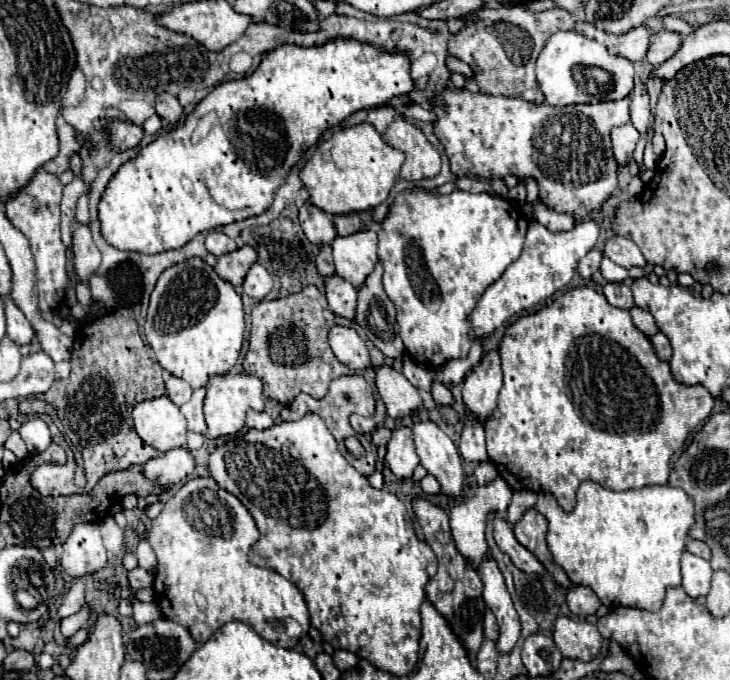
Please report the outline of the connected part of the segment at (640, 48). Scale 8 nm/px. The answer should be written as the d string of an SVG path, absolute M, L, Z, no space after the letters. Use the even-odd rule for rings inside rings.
M576 21L574 31L582 33L582 35L586 35L590 39L594 37L596 41L606 45L606 49L610 49L610 53L614 53L618 57L626 57L628 61L642 61L646 57L646 51L648 51L648 45L650 45L648 37L652 35L644 25L634 27L626 35L608 34L594 29L586 21Z

